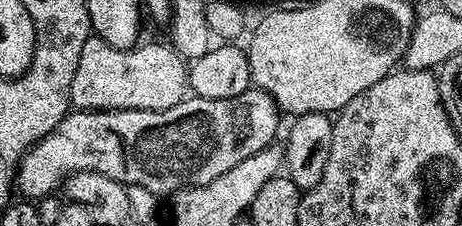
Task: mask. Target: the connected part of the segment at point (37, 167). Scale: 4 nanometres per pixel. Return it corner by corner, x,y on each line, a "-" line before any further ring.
253,86
248,90
244,90
244,94
236,94
236,98
209,100
208,98
191,95
185,100
181,100
176,106
168,106
168,110
156,110
155,112
145,112
144,110
118,110
116,112
83,112
81,110
71,110
59,122
56,130
52,130
40,142
36,142
22,155
22,160
18,163
16,173
16,188
17,191
19,188
26,195
23,197
27,201
36,202
42,196
57,193
63,187
66,177
71,176
73,172
92,170
96,174
108,174
108,178
112,178
124,185
144,186
145,189
154,192
155,197
161,198
161,196
166,195
166,197
169,197
171,194
179,192
181,188
204,186
208,182
212,182
212,178
220,178
220,174
228,174
228,170
232,170
232,166
240,166
240,162
244,162
244,158
252,158
252,154
271,147
275,143
274,135
278,132
278,119
280,119
280,113
276,102
262,88

